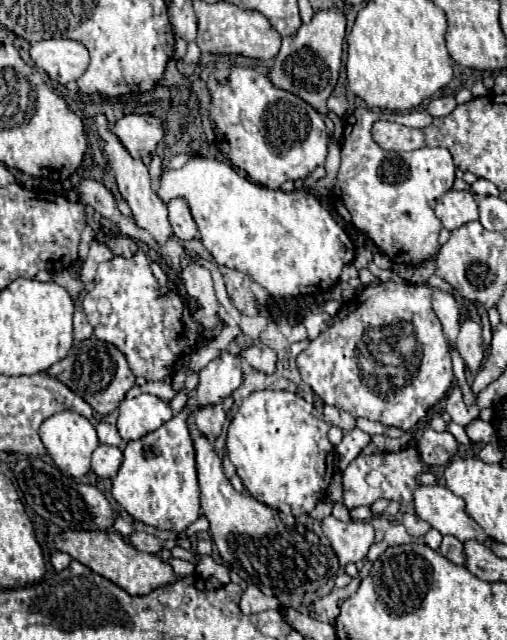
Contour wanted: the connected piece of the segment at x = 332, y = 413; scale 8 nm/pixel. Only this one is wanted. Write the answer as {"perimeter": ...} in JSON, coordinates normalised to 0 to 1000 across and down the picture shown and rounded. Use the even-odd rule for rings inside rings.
{"perimeter":[[[643,633],[639,636],[639,655],[643,655],[643,661],[671,667],[675,673],[702,670],[702,655],[686,642],[667,639],[667,636],[655,636],[655,633]]]}

